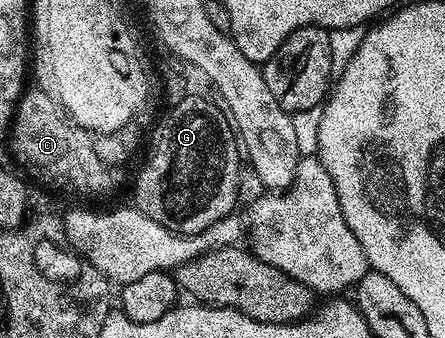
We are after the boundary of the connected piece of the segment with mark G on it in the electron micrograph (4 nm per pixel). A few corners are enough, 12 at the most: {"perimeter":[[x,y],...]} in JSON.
{"perimeter":[[221,105],[169,107],[135,207],[181,236],[233,215],[242,152]]}

